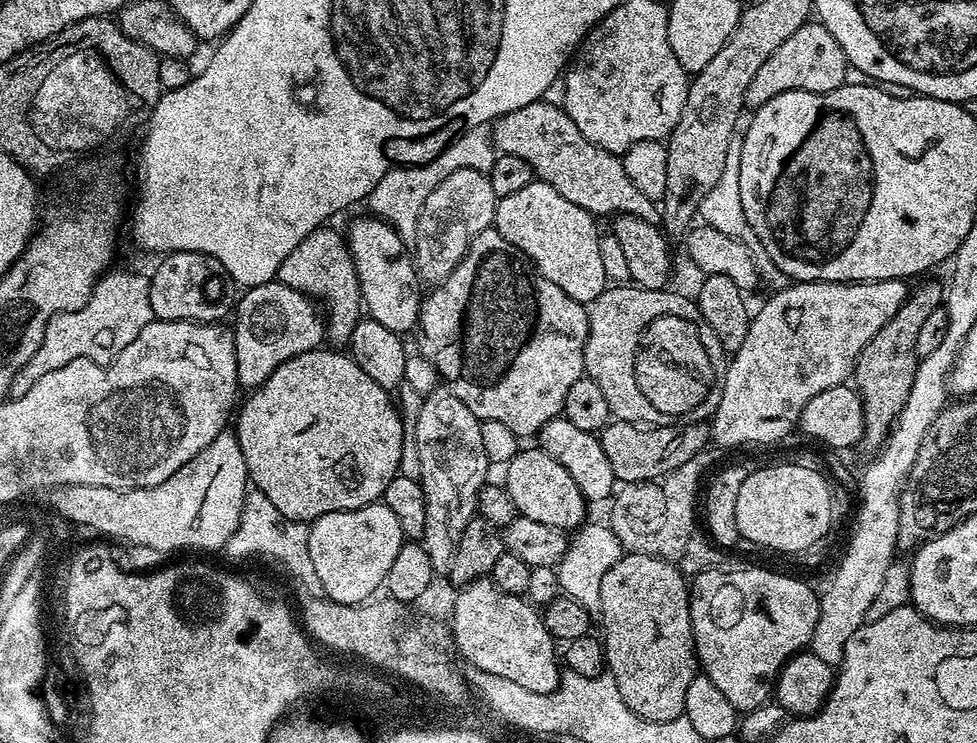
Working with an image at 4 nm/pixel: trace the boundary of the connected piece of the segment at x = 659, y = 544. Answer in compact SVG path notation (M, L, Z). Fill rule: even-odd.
M706 446L698 454L689 461L684 462L681 466L675 467L674 470L661 477L660 485L665 495L666 503L666 520L663 522L662 529L656 537L649 536L647 541L634 542L631 551L638 553L646 553L647 556L661 557L663 560L672 563L679 563L684 547L692 534L697 531L696 520L698 524L698 495L702 488L704 477L702 478L706 468L707 470L713 469L721 456L724 455L723 451L716 446ZM696 508L696 514L694 512Z

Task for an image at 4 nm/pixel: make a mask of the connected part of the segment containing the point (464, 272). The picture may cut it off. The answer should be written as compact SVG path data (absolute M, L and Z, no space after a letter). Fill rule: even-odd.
M495 227L479 232L470 242L470 246L458 262L458 266L454 266L454 270L448 277L441 284L435 285L429 292L432 293L428 297L425 295L420 302L419 355L424 356L433 364L439 379L473 411L480 421L502 422L504 425L510 426L510 430L514 430L516 436L527 438L527 436L535 437L542 430L542 426L546 426L546 422L557 419L563 413L564 399L570 386L574 386L574 382L578 382L578 378L585 375L584 347L588 337L588 309L585 305L570 298L570 294L566 294L558 286L554 286L554 282L550 282L550 278L533 270L526 257L514 246L510 246L510 242L506 242L506 238L502 238L502 234L498 234Z

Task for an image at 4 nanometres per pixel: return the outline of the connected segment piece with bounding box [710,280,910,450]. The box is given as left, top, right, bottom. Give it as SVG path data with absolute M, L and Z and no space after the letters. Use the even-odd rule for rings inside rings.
M806 280L789 285L751 313L746 338L742 338L742 346L728 361L722 398L710 421L711 443L721 449L736 448L739 444L776 444L786 439L792 428L794 432L806 402L814 394L845 383L853 375L856 359L866 342L898 314L910 291L904 280L861 280L851 284Z

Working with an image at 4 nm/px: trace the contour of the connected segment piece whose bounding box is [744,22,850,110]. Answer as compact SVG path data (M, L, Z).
M809 22L798 26L762 66L758 66L758 74L754 74L754 82L750 82L750 90L746 90L745 105L755 110L770 102L770 98L778 98L778 94L787 92L829 92L841 88L848 75L850 65L842 46L819 22Z

